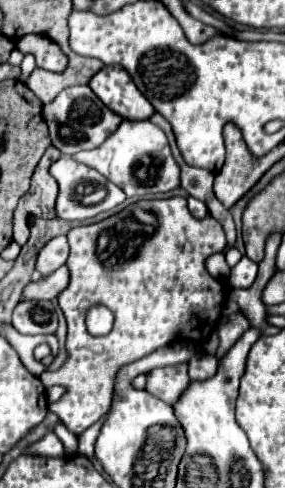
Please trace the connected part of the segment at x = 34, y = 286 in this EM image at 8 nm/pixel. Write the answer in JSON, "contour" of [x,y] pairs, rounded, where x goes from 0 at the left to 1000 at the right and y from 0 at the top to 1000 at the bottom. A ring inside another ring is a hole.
{"contour":[[[221,543],[179,568],[144,568],[137,576],[88,584],[88,592],[74,600],[74,617],[88,617],[88,613],[186,613],[207,605],[214,592],[228,592],[235,576],[242,576],[242,555]]]}

